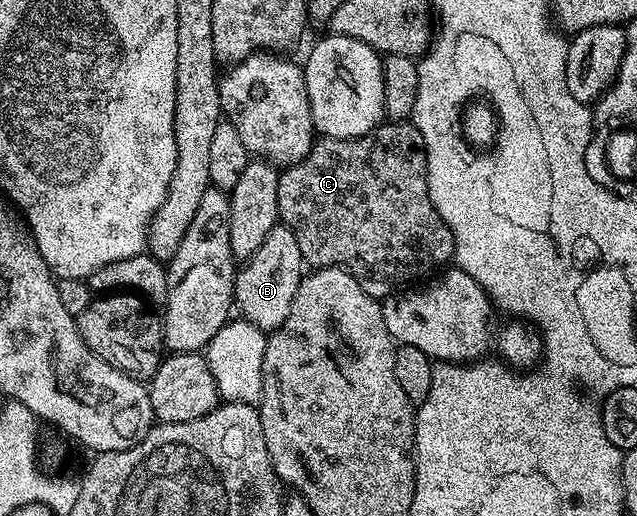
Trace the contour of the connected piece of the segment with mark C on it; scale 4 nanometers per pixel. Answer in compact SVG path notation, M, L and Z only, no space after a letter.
M382 121L371 132L367 132L358 138L327 138L318 137L314 141L311 152L303 160L299 160L294 166L286 166L279 173L279 212L277 213L280 225L291 228L295 232L295 244L299 244L301 261L306 267L320 268L323 266L340 266L347 271L367 292L367 296L382 300L388 298L398 288L404 287L404 282L413 282L416 278L432 275L436 266L444 267L453 256L453 237L451 228L439 216L439 212L433 207L433 201L427 188L427 164L425 163L425 149L423 148L423 136L419 136L419 128L413 126L412 121L391 122Z

